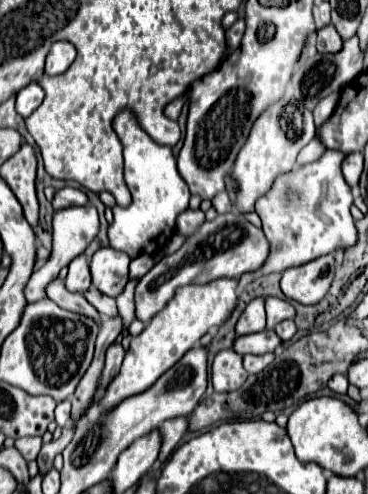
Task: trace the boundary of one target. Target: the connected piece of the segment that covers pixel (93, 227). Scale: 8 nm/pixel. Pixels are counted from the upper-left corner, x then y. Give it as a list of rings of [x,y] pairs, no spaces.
[[[82,205],[82,207],[68,207],[68,209],[60,209],[54,213],[54,221],[52,221],[52,229],[54,229],[54,247],[52,247],[52,255],[46,261],[46,265],[38,271],[32,273],[24,295],[28,301],[42,301],[46,299],[46,287],[50,281],[54,281],[60,273],[62,267],[66,267],[76,255],[84,253],[84,249],[88,247],[88,243],[96,237],[98,233],[98,213],[94,205]]]

